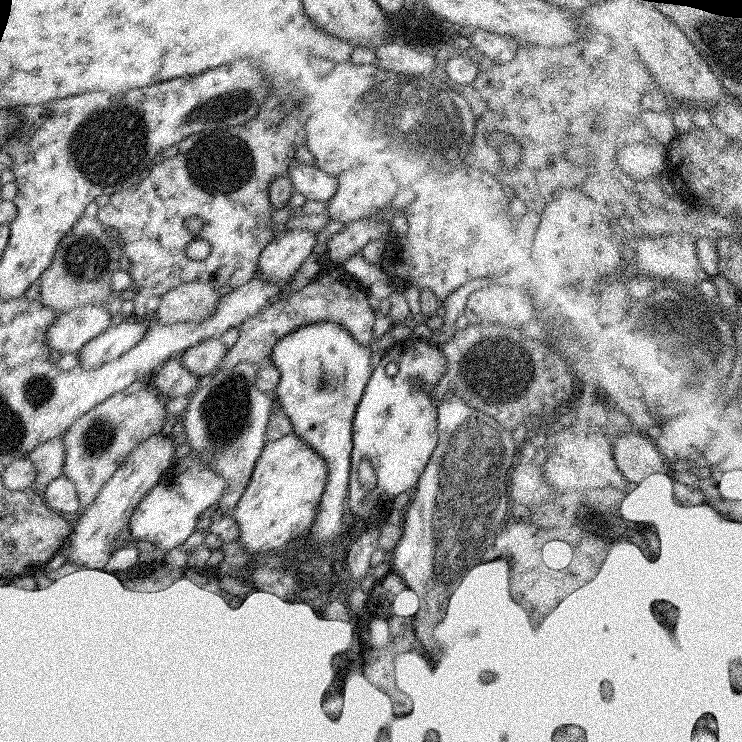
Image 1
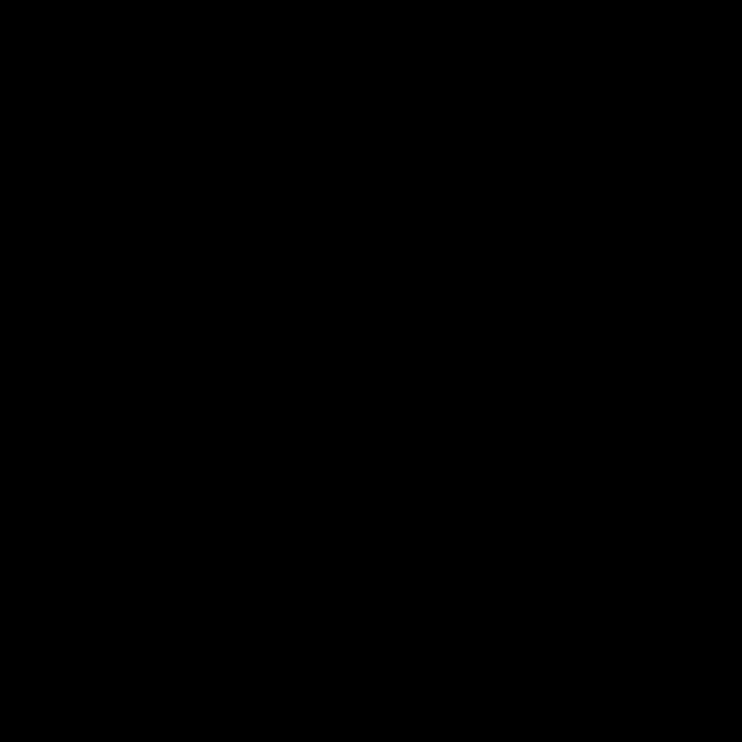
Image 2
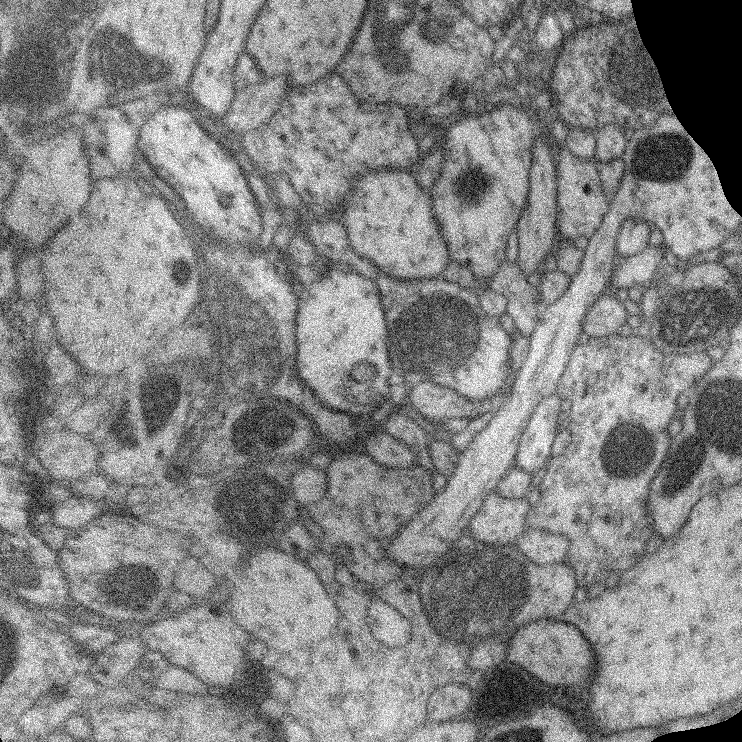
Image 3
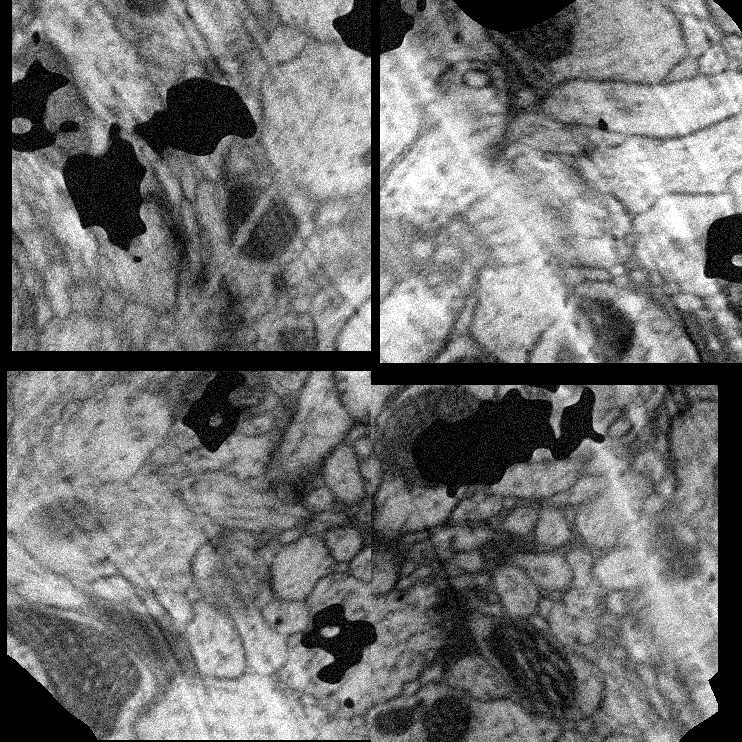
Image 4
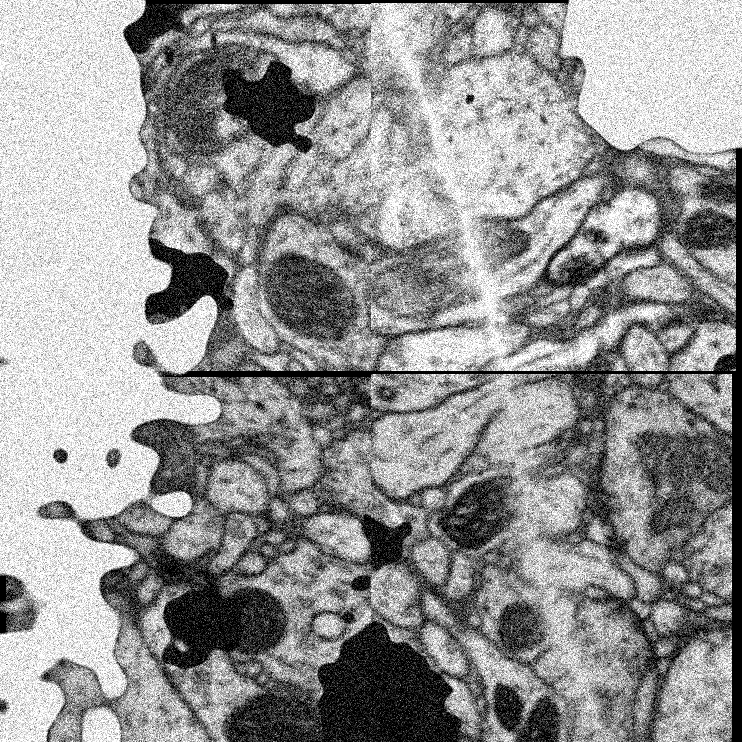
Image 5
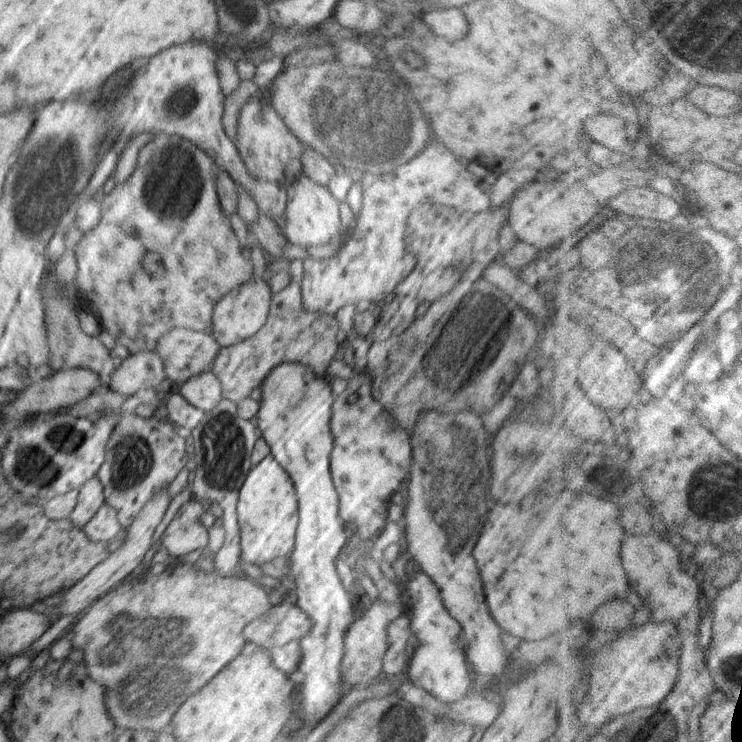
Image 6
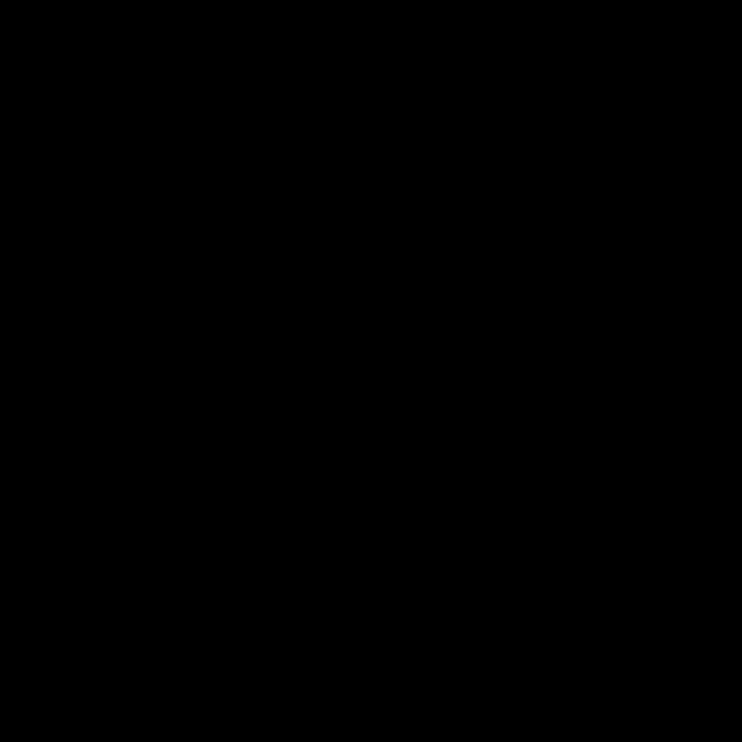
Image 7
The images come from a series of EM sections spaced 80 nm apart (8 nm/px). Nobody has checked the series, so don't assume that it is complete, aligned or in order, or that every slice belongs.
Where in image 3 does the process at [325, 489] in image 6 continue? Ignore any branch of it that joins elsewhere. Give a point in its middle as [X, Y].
[441, 336]

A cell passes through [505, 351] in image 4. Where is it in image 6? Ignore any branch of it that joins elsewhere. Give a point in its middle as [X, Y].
[267, 507]

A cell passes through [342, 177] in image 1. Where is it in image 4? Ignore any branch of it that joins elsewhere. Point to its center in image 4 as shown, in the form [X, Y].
[296, 569]

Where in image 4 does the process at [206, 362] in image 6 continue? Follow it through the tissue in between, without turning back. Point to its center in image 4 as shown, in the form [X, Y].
[520, 594]

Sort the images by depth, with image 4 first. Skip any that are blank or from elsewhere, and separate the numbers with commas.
4, 3, 1, 5, 6

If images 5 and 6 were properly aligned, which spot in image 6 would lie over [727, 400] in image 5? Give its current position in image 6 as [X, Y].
[219, 702]

